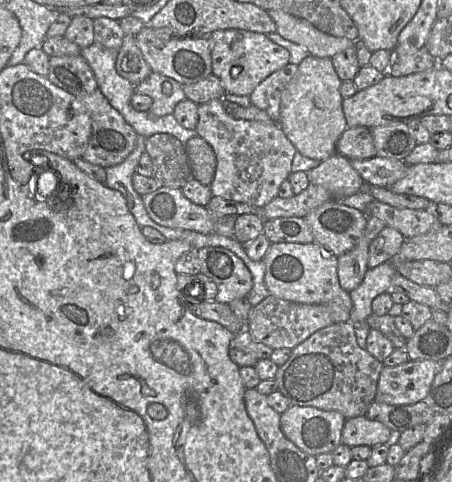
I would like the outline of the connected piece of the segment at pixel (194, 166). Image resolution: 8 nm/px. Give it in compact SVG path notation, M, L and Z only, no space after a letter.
M200 136L190 138L185 148L194 179L203 185L210 186L217 167L213 148Z

